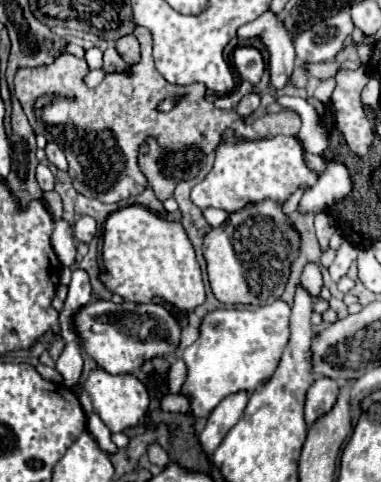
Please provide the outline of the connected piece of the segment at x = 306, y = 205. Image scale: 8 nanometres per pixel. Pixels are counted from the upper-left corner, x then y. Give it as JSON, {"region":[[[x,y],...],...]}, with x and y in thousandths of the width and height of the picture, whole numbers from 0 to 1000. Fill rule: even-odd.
{"region":[[[866,334],[856,342],[850,363],[835,371],[835,380],[808,400],[798,400],[798,409],[782,425],[782,438],[845,442],[850,434],[871,429],[882,417],[908,409],[919,400],[919,392],[924,392],[924,376],[919,376],[913,351],[892,338]]]}

